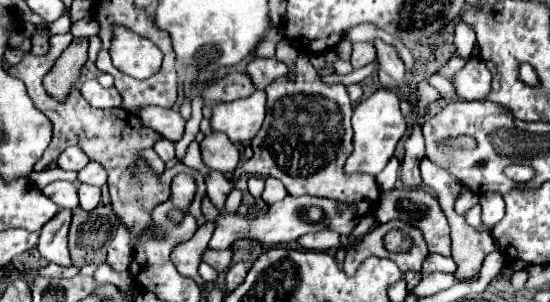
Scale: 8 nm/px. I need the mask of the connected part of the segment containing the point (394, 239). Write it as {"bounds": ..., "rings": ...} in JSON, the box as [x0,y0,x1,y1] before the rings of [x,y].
{"bounds":[386,232,410,250],"rings":[[[390,232],[390,234],[386,236],[386,246],[388,246],[390,250],[408,250],[410,240],[408,240],[404,234],[400,234],[400,232]]]}

